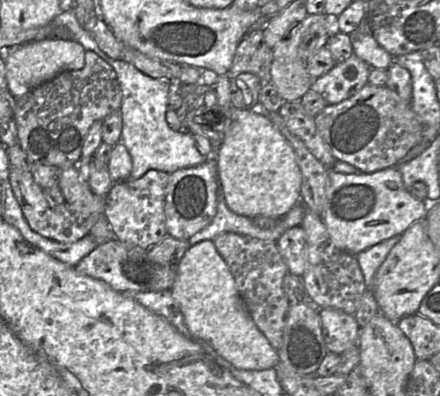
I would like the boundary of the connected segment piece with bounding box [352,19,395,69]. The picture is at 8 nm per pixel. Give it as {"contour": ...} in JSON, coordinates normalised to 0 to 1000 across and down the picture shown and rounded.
{"contour":[[[834,56],[800,86],[802,136],[841,164],[843,172],[882,174],[898,146],[875,126],[834,78]]]}

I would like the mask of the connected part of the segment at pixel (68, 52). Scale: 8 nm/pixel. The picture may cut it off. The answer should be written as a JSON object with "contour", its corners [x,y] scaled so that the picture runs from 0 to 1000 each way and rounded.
{"contour":[[[105,96],[25,119],[9,129],[9,154],[18,227],[36,250],[141,182],[184,174],[193,162],[195,126],[170,101]]]}

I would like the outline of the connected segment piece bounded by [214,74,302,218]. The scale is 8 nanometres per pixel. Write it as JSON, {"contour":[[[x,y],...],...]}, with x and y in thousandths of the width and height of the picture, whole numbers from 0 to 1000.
{"contour":[[[523,187],[498,192],[486,212],[493,263],[509,273],[523,273],[527,280],[527,311],[507,346],[500,374],[491,381],[495,452],[514,515],[527,535],[566,551],[586,543],[641,548],[668,518],[684,510],[686,442],[670,381],[616,303],[611,303],[602,283],[593,278],[543,275],[527,265],[523,212]]]}

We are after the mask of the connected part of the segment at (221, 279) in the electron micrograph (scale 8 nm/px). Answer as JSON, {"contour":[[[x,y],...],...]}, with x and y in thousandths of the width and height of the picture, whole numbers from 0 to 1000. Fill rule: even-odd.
{"contour":[[[459,606],[423,634],[400,669],[400,702],[386,730],[436,854],[470,866],[491,894],[539,932],[600,934],[634,914],[630,884],[573,808],[536,727],[514,662],[484,606]]]}

